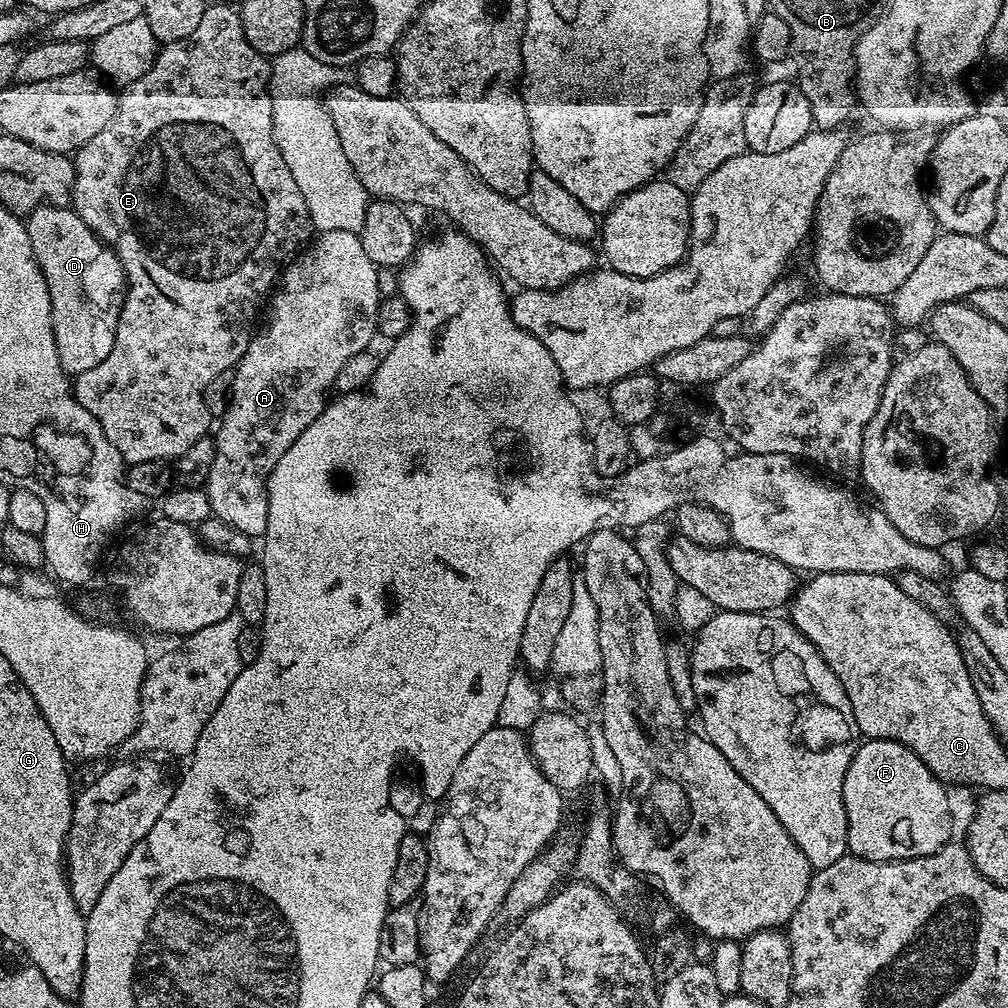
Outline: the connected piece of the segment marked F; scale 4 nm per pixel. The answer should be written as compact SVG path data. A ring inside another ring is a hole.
M865 739L842 782L848 823L848 852L861 860L909 860L933 856L953 839L949 789L906 746L896 740Z

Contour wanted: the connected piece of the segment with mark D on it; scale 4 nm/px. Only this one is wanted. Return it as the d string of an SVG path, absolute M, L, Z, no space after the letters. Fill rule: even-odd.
M51 202L41 204L26 217L30 246L50 290L54 346L58 346L60 368L69 377L94 370L110 350L120 317L121 293L125 291L124 271L111 248L78 218L71 207Z

